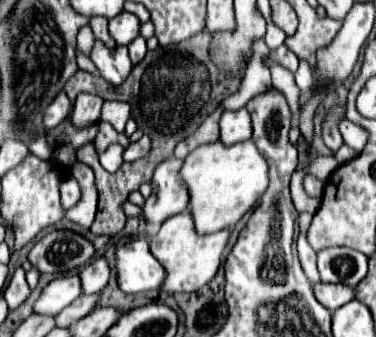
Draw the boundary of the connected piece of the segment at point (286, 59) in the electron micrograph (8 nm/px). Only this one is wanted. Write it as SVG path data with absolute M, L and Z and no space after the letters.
M280 45L278 49L274 49L274 51L268 55L268 59L264 61L264 67L270 69L270 63L278 63L278 65L282 65L284 69L288 69L288 71L292 71L292 73L298 69L298 57L296 57L286 45Z

